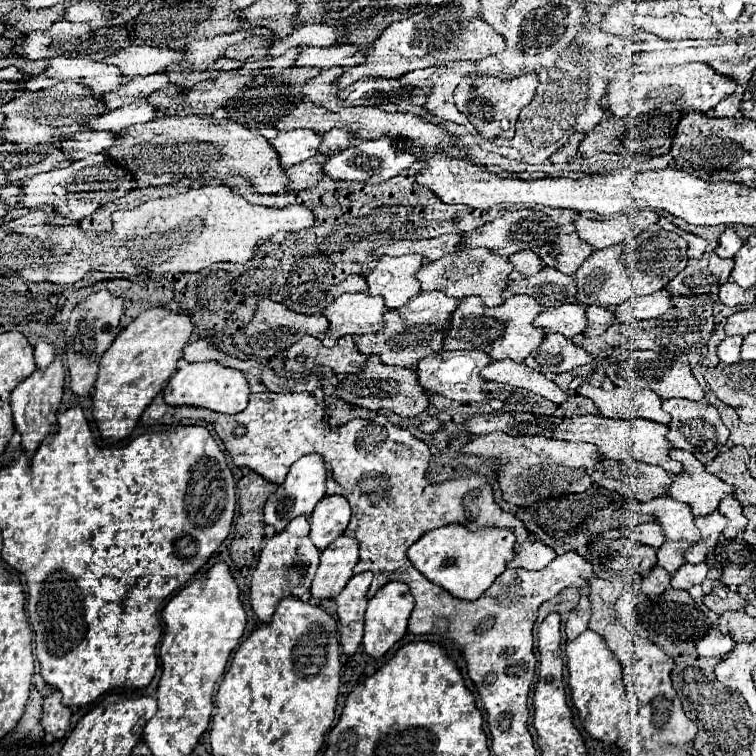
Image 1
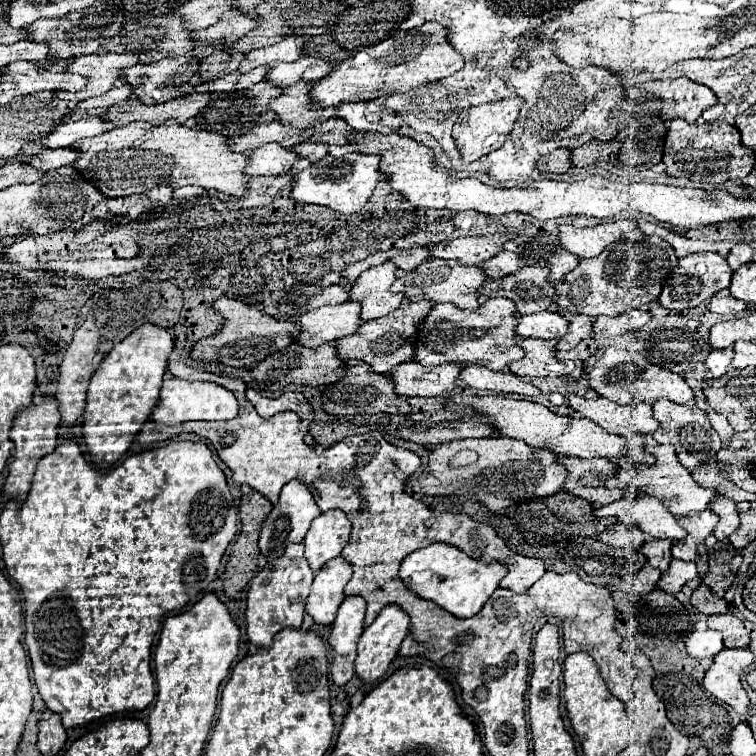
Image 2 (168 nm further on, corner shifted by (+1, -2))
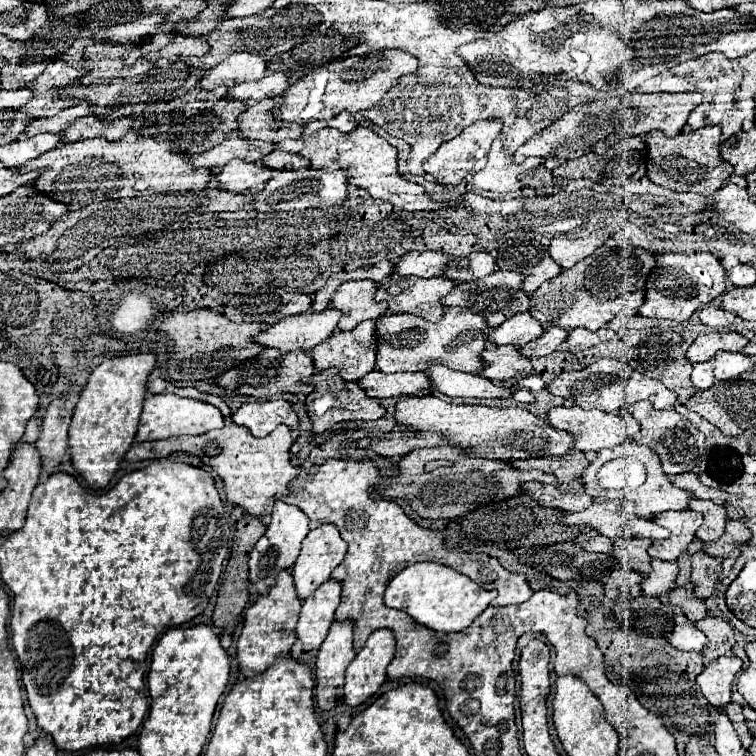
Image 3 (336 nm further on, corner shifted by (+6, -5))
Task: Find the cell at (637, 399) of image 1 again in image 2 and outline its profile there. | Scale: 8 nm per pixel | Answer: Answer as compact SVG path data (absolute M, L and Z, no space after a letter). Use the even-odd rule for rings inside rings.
M571 395L569 405L577 411L577 415L591 419L607 433L633 435L633 433L653 433L655 429L659 429L659 421L653 417L653 407L643 401L619 405L603 397L585 399L581 395Z

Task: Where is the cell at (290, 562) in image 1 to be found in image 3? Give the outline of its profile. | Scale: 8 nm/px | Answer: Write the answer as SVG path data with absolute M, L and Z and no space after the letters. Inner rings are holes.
M282 570L278 574L276 584L270 590L270 594L258 596L256 602L246 610L242 634L238 638L238 656L236 656L238 664L240 664L240 672L246 678L262 674L266 668L270 668L274 664L274 660L278 656L288 656L290 654L290 648L296 640L294 628L296 628L296 622L298 622L300 606L302 604L296 598L296 590L294 590L290 570Z

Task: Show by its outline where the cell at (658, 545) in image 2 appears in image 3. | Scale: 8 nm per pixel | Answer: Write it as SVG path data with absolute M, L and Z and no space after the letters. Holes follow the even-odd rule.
M618 538L614 542L614 550L612 550L612 556L620 562L622 568L630 568L630 570L636 570L640 574L648 574L650 572L650 562L652 558L646 554L648 546L652 542L648 540L640 540L640 538Z

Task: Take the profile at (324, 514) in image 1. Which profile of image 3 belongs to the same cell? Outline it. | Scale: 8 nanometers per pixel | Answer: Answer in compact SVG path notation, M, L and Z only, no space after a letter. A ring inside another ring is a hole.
M322 524L308 532L292 568L294 588L300 602L330 578L332 570L344 560L346 548L348 546L334 524Z

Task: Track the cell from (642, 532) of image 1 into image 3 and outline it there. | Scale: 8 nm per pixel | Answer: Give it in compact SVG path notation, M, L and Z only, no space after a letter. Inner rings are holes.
M582 530L572 542L586 552L606 552L606 554L612 552L612 540L596 534L594 530Z

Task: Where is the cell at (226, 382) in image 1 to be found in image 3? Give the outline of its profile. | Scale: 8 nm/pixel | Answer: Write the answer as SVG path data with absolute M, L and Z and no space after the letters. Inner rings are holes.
M154 394L144 400L144 410L142 410L138 432L136 432L136 442L166 440L172 436L200 436L222 426L224 426L224 418L220 410L214 408L212 404L180 398L174 394Z

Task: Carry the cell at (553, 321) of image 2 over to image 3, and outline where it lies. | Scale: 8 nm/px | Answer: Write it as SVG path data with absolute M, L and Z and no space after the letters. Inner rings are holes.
M524 312L524 314L516 314L514 318L508 318L498 328L490 330L490 342L524 346L534 338L542 336L542 332L544 332L542 326L534 322L534 318L528 312Z

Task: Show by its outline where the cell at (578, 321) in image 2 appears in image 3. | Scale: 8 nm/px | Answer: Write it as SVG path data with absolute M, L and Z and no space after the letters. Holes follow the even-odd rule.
M550 326L544 330L544 334L540 338L536 338L534 342L524 344L520 350L520 354L524 354L526 358L534 358L534 356L548 356L552 354L564 340L566 340L568 332L558 328L558 326Z

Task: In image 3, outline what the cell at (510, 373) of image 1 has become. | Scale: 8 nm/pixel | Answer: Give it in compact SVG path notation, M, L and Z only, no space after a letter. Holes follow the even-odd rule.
M430 366L426 376L432 382L432 388L444 396L472 396L472 398L506 398L512 392L492 380L486 380L478 374L454 372L446 366Z

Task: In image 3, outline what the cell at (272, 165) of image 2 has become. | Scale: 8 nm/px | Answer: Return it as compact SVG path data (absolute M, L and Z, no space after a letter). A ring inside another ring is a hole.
M232 160L222 170L216 172L214 184L220 190L232 192L232 194L242 194L242 192L248 192L248 188L252 188L256 184L268 182L270 178L274 178L274 174L280 174L280 172L254 164L254 162L250 164L250 162L242 162L242 160Z

